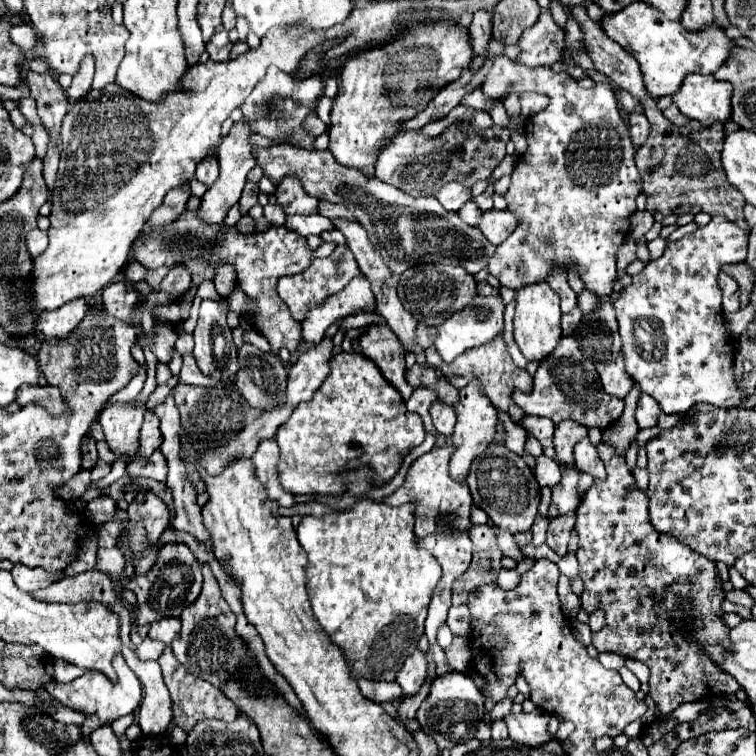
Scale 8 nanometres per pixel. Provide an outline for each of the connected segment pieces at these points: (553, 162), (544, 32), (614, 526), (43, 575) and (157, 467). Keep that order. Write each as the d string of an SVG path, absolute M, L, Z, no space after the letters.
M505 55L493 57L493 65L483 81L481 89L491 99L524 92L547 93L551 99L547 109L531 115L525 123L523 133L527 139L527 151L519 157L511 173L511 187L505 195L507 211L521 217L521 225L507 237L507 241L497 245L495 255L489 261L489 273L495 275L503 287L517 291L523 285L545 281L553 261L563 265L575 261L587 291L599 297L609 295L613 291L613 281L617 279L615 255L629 233L629 221L635 213L635 197L641 193L635 149L629 141L629 129L620 115L611 85L597 83L583 89L567 73L555 73L553 69L525 69Z
M543 11L537 25L525 29L519 41L517 63L527 67L551 67L561 61L565 49L565 33L555 25L549 11Z
M599 443L597 451L607 469L607 479L595 481L577 507L577 561L579 575L585 585L579 597L581 607L589 615L597 609L603 609L607 621L607 627L593 635L595 649L599 653L609 651L621 657L643 661L651 669L649 695L653 697L663 719L669 719L673 711L683 703L739 691L741 685L731 675L725 675L725 671L719 669L717 663L705 657L699 643L707 641L725 647L729 645L729 627L721 621L721 603L725 599L725 591L719 583L715 563L707 557L693 553L685 543L677 541L675 537L665 537L663 533L657 533L649 521L649 497L635 485L635 479L625 465L625 457L617 455L609 443Z
M15 565L13 567L13 579L17 583L17 587L21 591L27 591L27 593L33 593L33 591L39 591L39 589L45 589L49 585L53 585L55 581L63 579L67 573L65 571L55 571L55 573L49 573L41 567L25 567L25 565Z
M155 451L151 457L137 457L127 465L127 473L133 477L151 477L159 483L165 483L167 465L161 451Z

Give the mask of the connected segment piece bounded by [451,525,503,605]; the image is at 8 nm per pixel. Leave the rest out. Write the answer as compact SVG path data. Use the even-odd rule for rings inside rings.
M473 525L467 531L469 539L473 541L473 561L469 569L457 577L453 583L453 605L463 605L471 589L483 583L491 583L497 579L501 569L501 549L497 547L497 539L487 525Z

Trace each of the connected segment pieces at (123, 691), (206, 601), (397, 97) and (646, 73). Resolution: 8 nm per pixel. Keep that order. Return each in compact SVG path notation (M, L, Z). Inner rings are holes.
M115 655L113 663L115 663L115 671L117 671L117 683L109 681L103 673L85 671L85 675L81 675L79 679L75 679L71 683L49 683L49 685L45 683L43 689L65 707L71 707L75 711L83 711L85 715L97 715L101 719L101 723L115 721L117 717L137 711L137 707L141 703L141 681L127 667L127 663L121 655Z
M201 565L201 569L203 569L203 591L199 599L181 613L183 629L181 629L181 635L171 643L171 649L177 661L189 673L219 687L225 683L225 679L231 679L233 675L237 675L237 663L243 659L245 647L235 633L235 613L223 599L217 579L213 577L207 565Z
M435 21L431 25L423 23L409 23L401 37L371 47L367 51L359 51L351 55L339 73L339 93L333 99L331 109L331 127L329 127L329 151L335 155L337 163L357 167L367 177L373 177L373 165L377 161L377 153L397 135L399 123L405 117L417 115L425 105L435 97L435 93L445 87L447 83L455 81L463 69L469 67L473 61L471 37L467 29L461 29L455 21Z
M631 3L617 13L607 13L607 17L603 17L599 25L609 39L619 43L637 59L643 73L645 89L653 99L675 95L689 73L715 73L733 49L731 39L717 25L711 25L699 33L689 33L679 21L667 19L661 11L645 3Z

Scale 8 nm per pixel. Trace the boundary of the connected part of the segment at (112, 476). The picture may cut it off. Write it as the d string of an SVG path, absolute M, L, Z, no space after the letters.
M127 458L117 459L112 464L112 471L104 477L104 479L99 480L96 483L92 483L90 488L105 489L117 481L119 478L126 474Z

